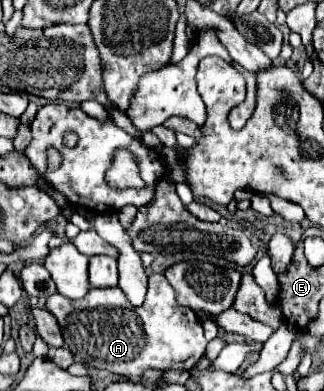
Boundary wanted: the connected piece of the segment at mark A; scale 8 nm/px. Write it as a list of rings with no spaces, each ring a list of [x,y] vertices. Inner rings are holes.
[[[162,273],[150,275],[146,301],[140,307],[134,307],[120,287],[106,287],[90,289],[88,295],[78,301],[54,293],[46,301],[46,309],[58,319],[64,343],[74,353],[76,361],[116,375],[142,375],[148,367],[160,371],[190,371],[206,349],[206,337],[198,315],[176,303],[174,289],[166,283]]]

